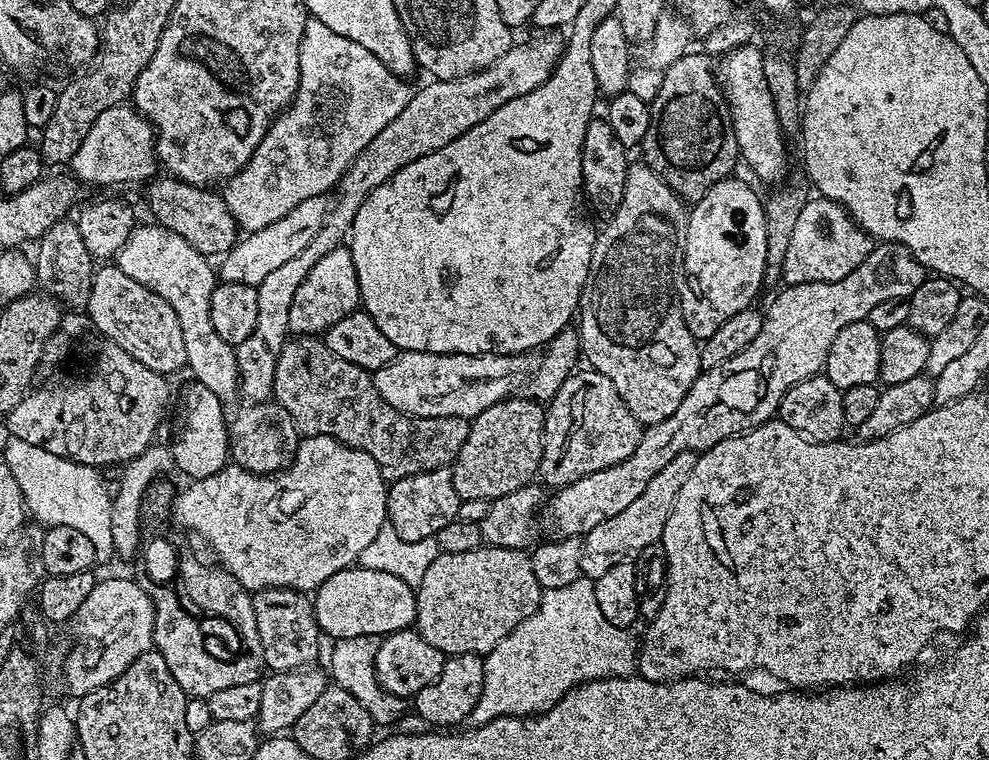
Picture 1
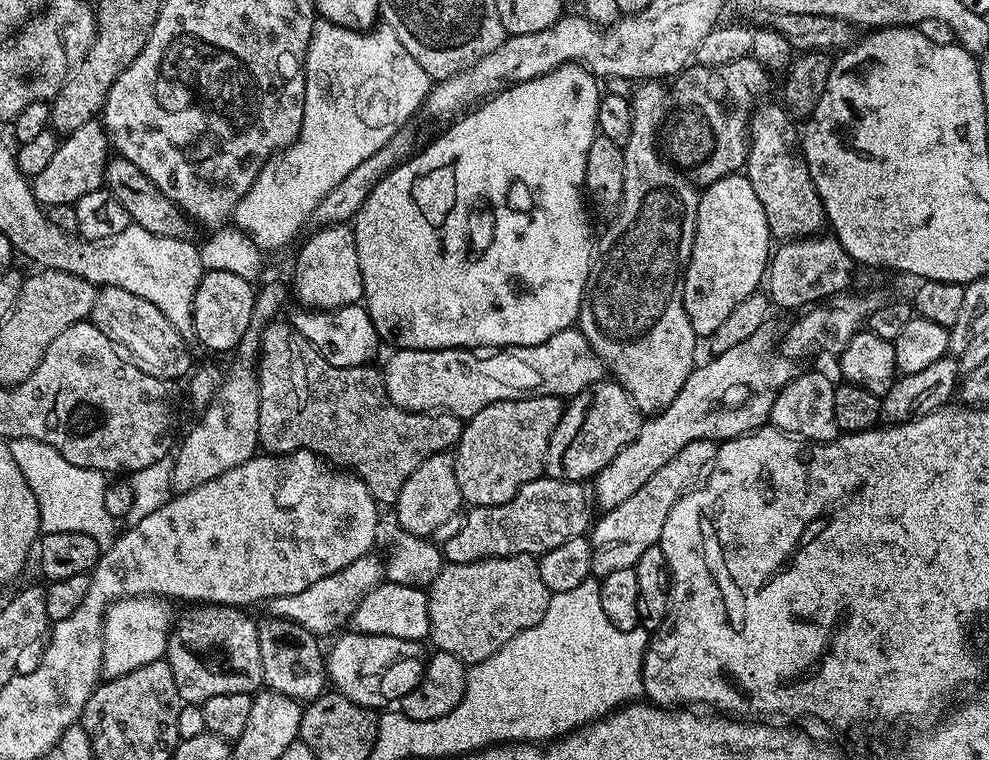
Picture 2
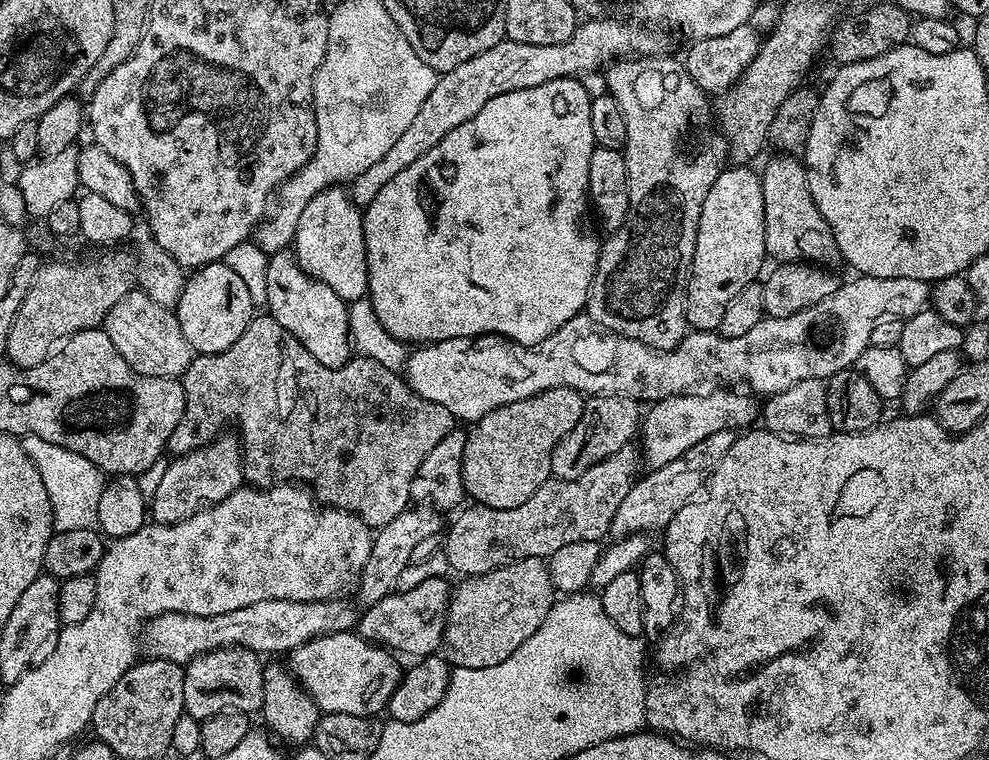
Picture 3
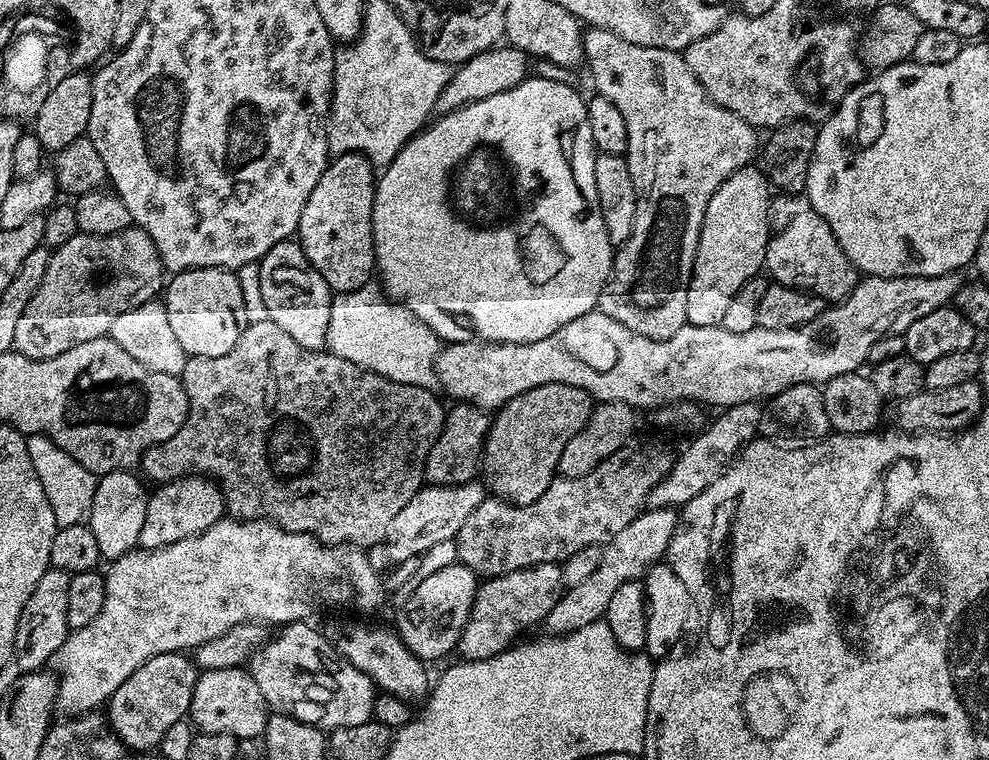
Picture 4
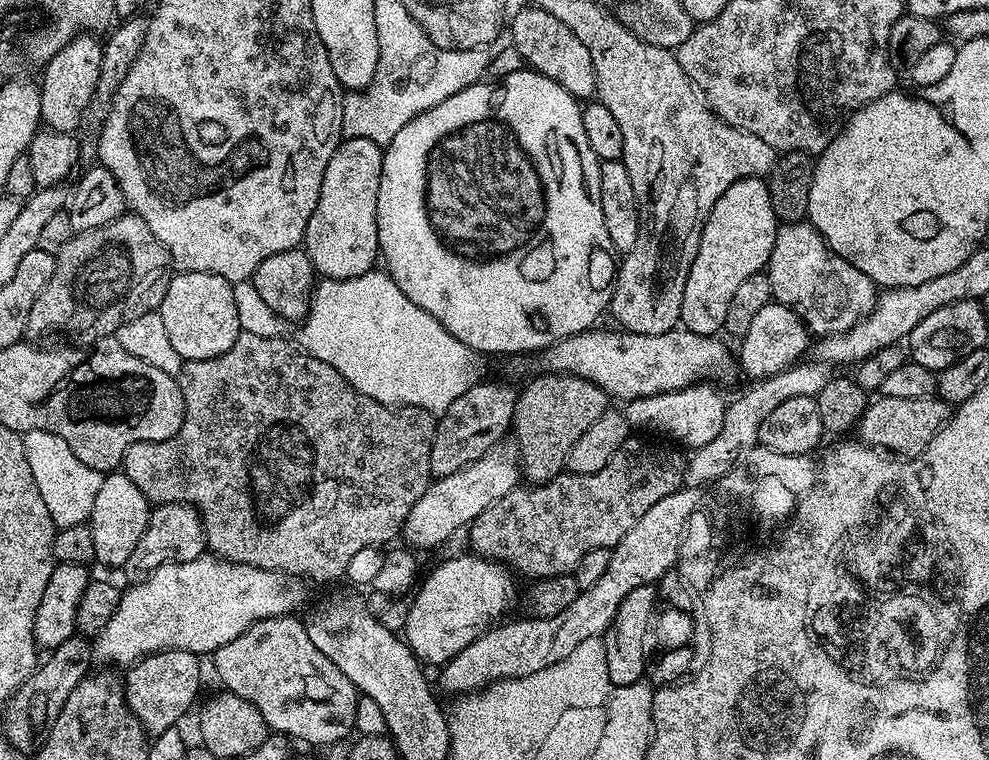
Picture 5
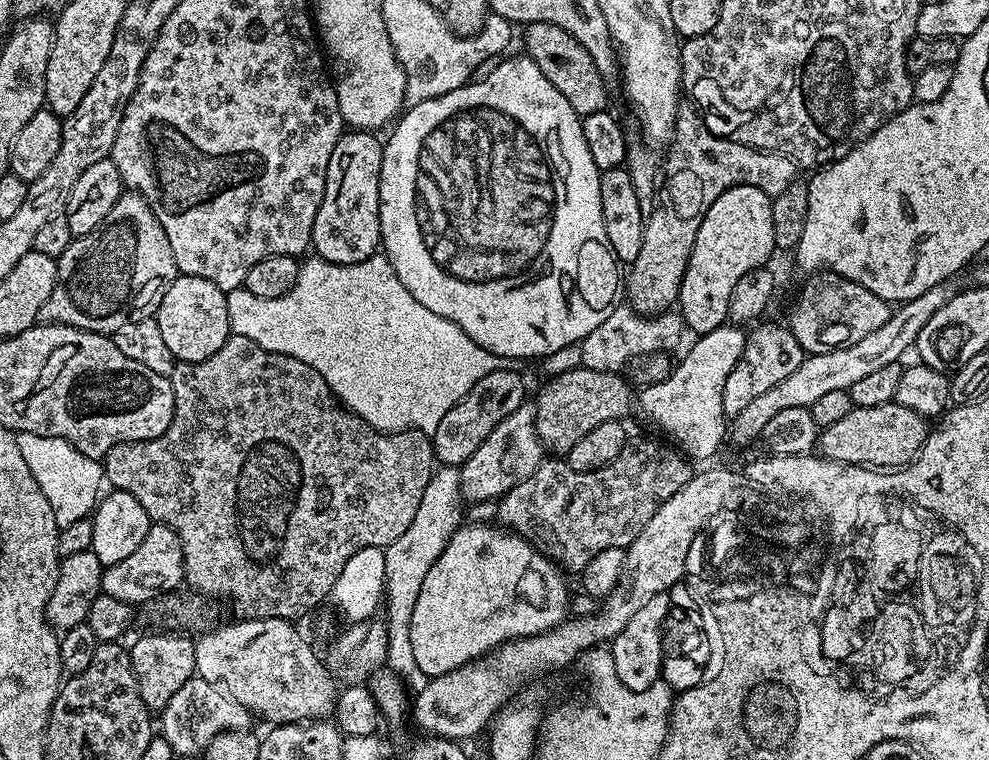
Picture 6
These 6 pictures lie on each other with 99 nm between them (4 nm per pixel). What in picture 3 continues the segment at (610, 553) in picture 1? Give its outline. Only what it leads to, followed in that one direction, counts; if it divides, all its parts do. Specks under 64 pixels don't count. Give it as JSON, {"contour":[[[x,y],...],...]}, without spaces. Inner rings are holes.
{"contour":[[[718,430],[718,434],[710,434],[710,438],[702,438],[698,446],[690,446],[686,454],[682,454],[674,462],[666,462],[666,466],[651,469],[647,474],[641,475],[636,483],[632,485],[630,494],[622,498],[622,506],[618,506],[618,514],[614,514],[611,535],[619,538],[621,536],[638,536],[641,534],[652,534],[652,531],[663,530],[668,523],[682,510],[682,506],[691,504],[697,499],[696,492],[705,487],[706,481],[716,467],[730,454],[730,446],[734,446],[737,433],[732,430]]]}

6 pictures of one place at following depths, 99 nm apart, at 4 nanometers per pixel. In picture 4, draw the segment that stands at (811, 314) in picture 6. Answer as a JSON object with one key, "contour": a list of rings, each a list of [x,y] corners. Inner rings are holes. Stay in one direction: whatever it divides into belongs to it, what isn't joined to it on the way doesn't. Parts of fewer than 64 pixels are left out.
{"contour":[[[780,194],[777,197],[770,204],[770,235],[764,251],[767,275],[777,284],[810,292],[825,302],[846,299],[857,286],[858,273],[842,246],[838,246],[838,238],[834,238],[834,230],[830,230],[826,218],[814,210],[807,195]]]}

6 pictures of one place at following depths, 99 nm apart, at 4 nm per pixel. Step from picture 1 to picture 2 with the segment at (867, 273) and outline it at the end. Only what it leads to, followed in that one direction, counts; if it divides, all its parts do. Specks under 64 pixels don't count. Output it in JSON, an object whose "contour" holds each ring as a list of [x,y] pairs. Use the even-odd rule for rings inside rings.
{"contour":[[[757,335],[751,343],[729,352],[713,355],[709,364],[701,363],[692,369],[678,398],[674,398],[664,412],[645,419],[635,442],[627,444],[594,478],[597,509],[622,506],[622,502],[626,502],[630,494],[642,490],[642,486],[650,482],[650,477],[662,470],[682,446],[690,446],[690,442],[699,440],[733,440],[735,436],[745,436],[769,423],[774,398],[778,398],[784,385],[792,379],[794,364],[779,355],[771,356],[768,351],[774,348],[774,340],[772,344],[771,338],[764,335]]]}

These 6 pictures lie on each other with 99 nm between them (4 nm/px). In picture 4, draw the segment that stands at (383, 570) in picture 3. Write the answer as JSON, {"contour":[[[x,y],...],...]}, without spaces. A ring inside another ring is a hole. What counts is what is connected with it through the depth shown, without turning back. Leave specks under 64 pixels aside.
{"contour":[[[473,482],[470,484],[455,484],[447,488],[441,484],[425,486],[398,510],[394,522],[390,522],[390,530],[386,547],[388,556],[392,560],[415,561],[430,546],[438,546],[438,542],[455,540],[458,530],[462,530],[462,522],[478,510],[478,506],[486,499],[486,489],[483,483]]]}

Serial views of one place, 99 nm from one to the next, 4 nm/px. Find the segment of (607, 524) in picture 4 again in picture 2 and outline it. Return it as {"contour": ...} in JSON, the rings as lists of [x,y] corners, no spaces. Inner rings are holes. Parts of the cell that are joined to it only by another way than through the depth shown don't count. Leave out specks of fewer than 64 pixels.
{"contour":[[[550,475],[539,476],[537,480],[526,482],[510,502],[498,506],[472,508],[464,516],[462,527],[455,529],[445,544],[442,544],[444,559],[450,564],[465,564],[478,562],[486,558],[506,558],[526,554],[527,556],[541,557],[545,552],[554,550],[554,546],[562,546],[562,542],[570,542],[570,538],[585,535],[594,523],[594,509],[596,497],[591,483],[582,480],[559,480]]]}

